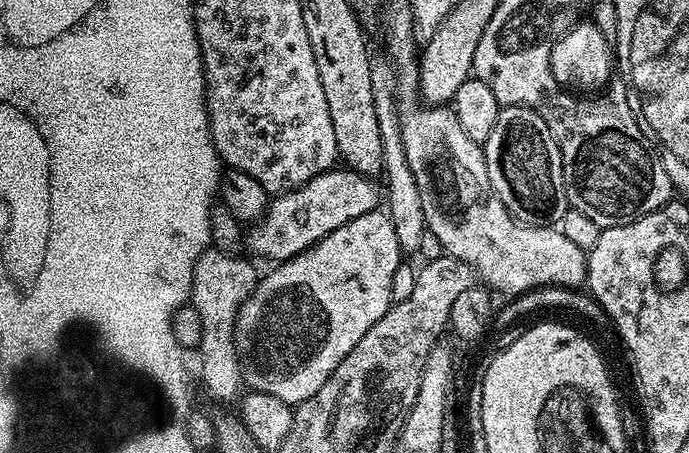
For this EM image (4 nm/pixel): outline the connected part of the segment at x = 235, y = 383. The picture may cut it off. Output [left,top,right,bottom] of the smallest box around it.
[190,250,258,401]

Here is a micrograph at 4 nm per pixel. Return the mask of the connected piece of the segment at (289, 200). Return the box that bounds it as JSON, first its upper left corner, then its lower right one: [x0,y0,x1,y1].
[246,166,382,262]

